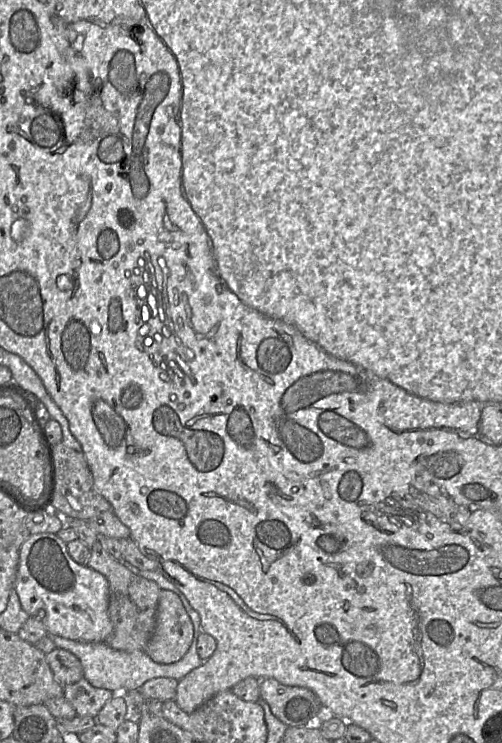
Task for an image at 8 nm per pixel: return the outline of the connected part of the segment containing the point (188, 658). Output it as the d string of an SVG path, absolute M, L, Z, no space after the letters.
M118 559L118 561L129 571L135 573L135 575L137 574L143 578L156 582L160 588L170 590L180 598L194 628L193 640L185 656L181 660L171 664L160 664L154 662L145 651L125 652L113 649L106 643L71 640L59 635L51 636L51 640L54 642L55 647L65 649L79 659L83 668L84 678L96 688L110 690L113 693L123 695L126 691L138 690L145 682L154 678L168 677L178 681L181 680L189 672L199 667L203 662L197 653L198 636L204 632L201 628L199 614L191 607L187 598L174 585L168 582L158 570L139 570L124 559Z

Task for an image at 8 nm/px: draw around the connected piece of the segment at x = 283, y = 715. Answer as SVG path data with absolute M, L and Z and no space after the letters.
M271 677L260 679L259 687L260 698L288 727L304 727L322 707L319 697L305 687L284 685Z

